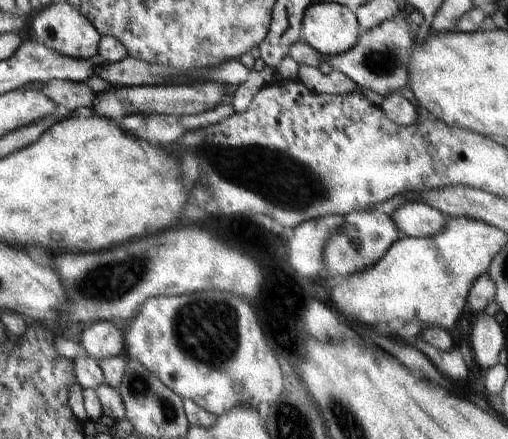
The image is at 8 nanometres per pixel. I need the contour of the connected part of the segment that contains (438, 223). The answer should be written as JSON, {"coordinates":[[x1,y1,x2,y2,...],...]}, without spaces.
{"coordinates":[[422,201,401,204,390,218,404,237,434,236,448,222,445,214]]}

